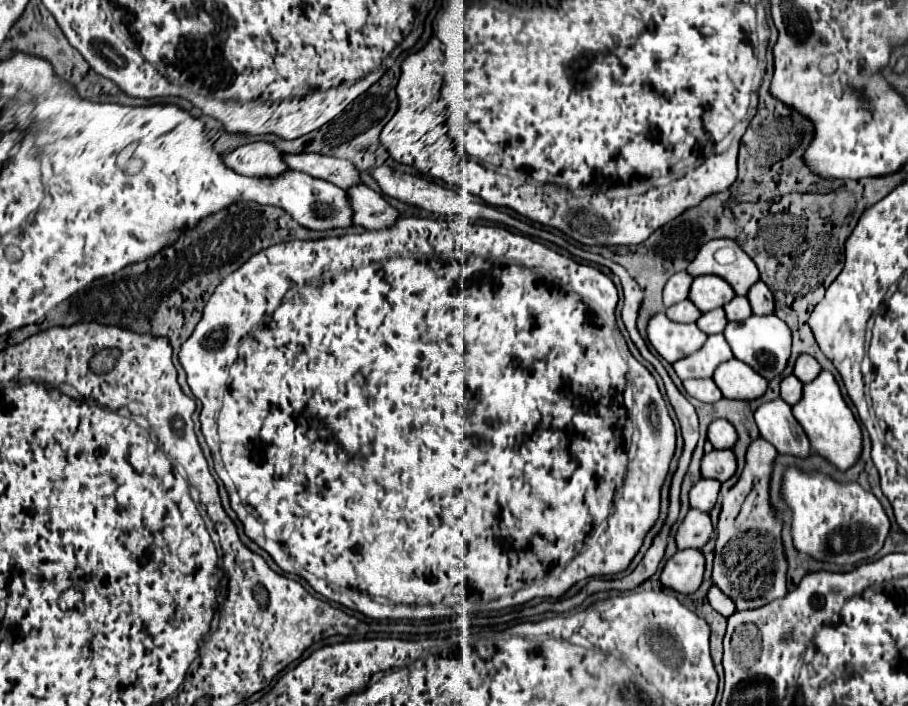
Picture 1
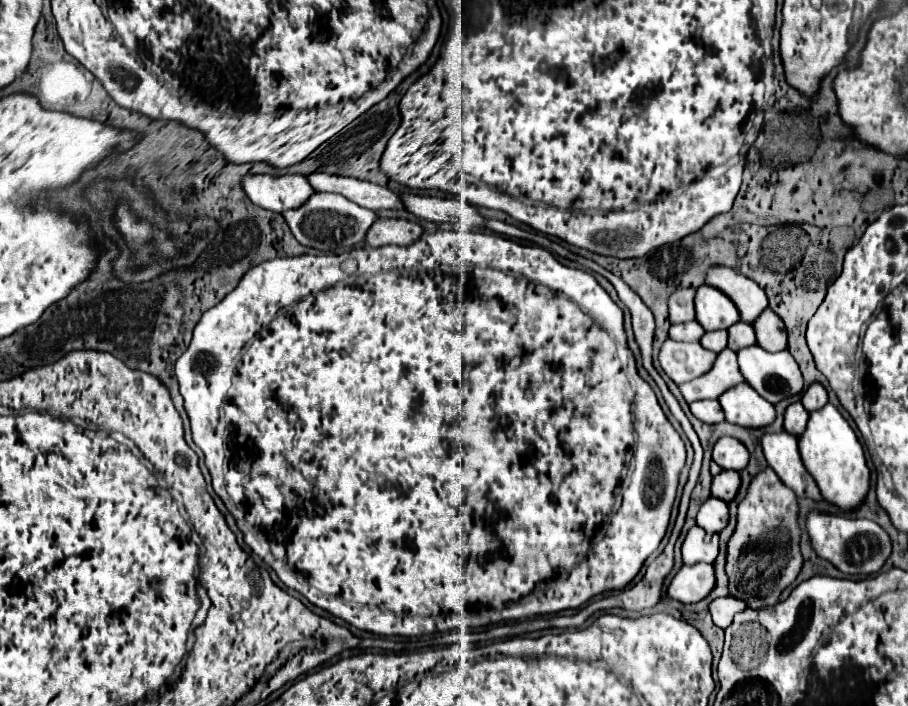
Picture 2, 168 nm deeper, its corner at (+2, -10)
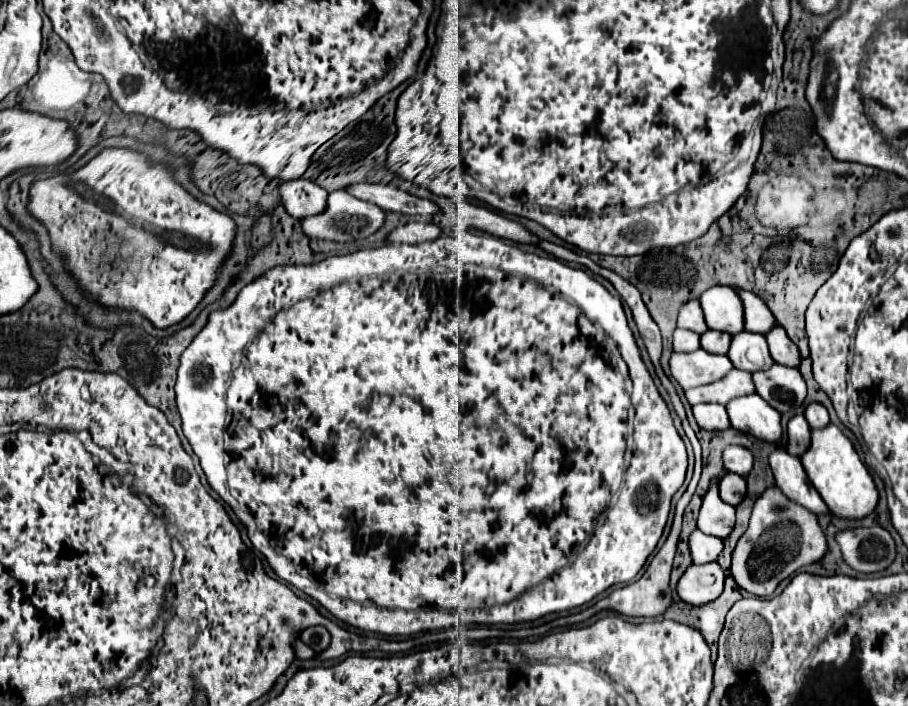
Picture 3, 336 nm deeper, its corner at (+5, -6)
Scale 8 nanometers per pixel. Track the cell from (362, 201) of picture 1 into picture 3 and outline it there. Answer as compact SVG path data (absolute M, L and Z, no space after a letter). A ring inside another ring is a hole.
M407 222L405 226L399 226L393 232L389 232L387 242L419 244L419 242L425 242L425 240L435 240L439 234L441 234L441 230L431 222Z

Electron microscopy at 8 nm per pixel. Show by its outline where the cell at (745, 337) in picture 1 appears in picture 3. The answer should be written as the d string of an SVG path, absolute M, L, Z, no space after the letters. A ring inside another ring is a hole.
M773 362L769 370L759 370L753 372L751 376L757 394L779 412L787 412L791 408L801 406L807 396L805 380L801 372L793 366Z

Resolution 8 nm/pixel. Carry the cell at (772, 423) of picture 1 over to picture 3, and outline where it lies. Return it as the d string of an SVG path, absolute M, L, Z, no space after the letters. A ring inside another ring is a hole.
M775 448L769 454L769 466L775 474L775 484L781 488L781 492L785 492L785 496L791 496L789 500L809 508L813 514L827 514L827 504L809 482L797 456L791 456L785 448Z

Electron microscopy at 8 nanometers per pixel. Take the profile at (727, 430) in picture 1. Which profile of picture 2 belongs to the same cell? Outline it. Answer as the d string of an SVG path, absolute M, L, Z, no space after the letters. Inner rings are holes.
M720 438L714 446L714 452L712 452L712 458L714 462L724 468L724 470L744 470L748 466L748 460L750 460L750 452L744 448L744 444L736 438Z

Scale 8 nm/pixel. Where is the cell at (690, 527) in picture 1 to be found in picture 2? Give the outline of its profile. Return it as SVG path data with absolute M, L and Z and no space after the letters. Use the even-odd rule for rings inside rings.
M700 526L690 528L682 544L684 564L698 564L698 562L712 564L716 556L718 556L718 534L708 536Z

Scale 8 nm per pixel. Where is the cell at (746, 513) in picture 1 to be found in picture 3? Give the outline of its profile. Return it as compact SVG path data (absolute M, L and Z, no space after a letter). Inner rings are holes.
M769 486L753 504L751 520L745 534L733 550L731 574L735 582L753 596L771 596L779 582L789 578L801 566L821 560L827 552L827 542L817 516L807 508L789 500L777 486Z

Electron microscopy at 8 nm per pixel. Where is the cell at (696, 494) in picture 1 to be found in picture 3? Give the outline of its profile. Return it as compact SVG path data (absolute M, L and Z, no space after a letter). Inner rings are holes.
M715 476L699 510L697 528L705 534L727 538L735 524L735 508L725 504L719 496L719 478Z

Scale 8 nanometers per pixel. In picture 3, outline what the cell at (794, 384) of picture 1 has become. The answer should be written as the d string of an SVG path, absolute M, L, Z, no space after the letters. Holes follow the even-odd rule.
M797 414L787 424L787 452L793 456L801 456L809 446L809 424L803 414Z

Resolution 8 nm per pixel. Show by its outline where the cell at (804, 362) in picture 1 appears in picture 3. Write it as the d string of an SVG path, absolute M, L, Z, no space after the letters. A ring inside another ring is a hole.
M809 402L807 408L805 408L805 418L809 422L811 428L821 428L823 424L829 422L829 414L827 414L827 408L821 406L821 402Z

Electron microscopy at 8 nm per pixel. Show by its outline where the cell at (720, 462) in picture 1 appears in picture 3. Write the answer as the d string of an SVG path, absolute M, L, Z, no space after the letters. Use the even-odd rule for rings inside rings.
M727 472L723 476L723 480L719 484L719 494L721 494L723 502L729 502L731 506L737 506L745 498L745 492L747 492L747 484L745 484L743 476L733 474L733 472Z

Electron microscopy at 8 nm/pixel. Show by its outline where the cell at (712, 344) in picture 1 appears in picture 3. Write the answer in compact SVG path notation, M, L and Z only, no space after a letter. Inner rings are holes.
M733 368L721 380L715 380L711 384L705 384L705 386L699 386L699 388L685 390L685 396L687 396L691 406L699 404L699 402L727 404L733 396L743 396L743 394L749 394L749 392L755 392L749 372Z

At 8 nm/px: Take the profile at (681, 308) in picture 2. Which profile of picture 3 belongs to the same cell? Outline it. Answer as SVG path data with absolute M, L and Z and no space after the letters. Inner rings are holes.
M687 300L681 310L679 310L679 316L677 316L677 326L679 328L687 328L687 330L693 330L693 332L705 332L707 330L707 324L703 320L703 312L701 312L701 306L699 306L699 300Z

